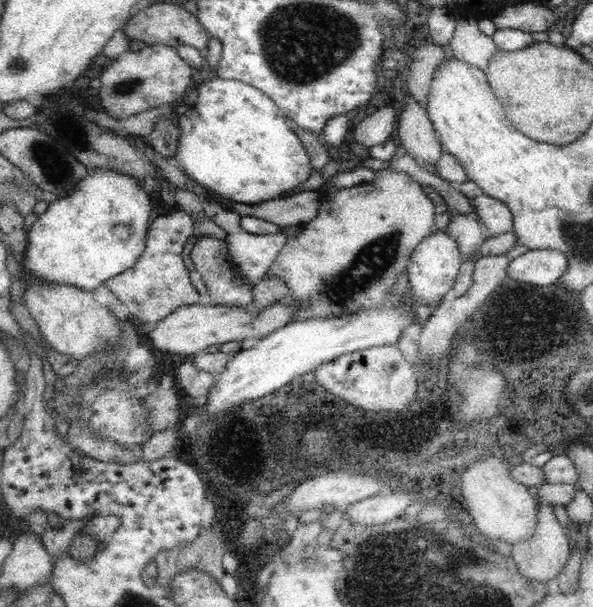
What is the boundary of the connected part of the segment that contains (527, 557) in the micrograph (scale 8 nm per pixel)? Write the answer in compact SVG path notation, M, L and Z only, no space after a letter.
M539 506L537 512L534 534L530 539L516 543L511 550L511 556L514 559L516 571L520 572L526 581L544 585L545 582L559 577L571 554L568 547L569 539L555 518L552 507Z

